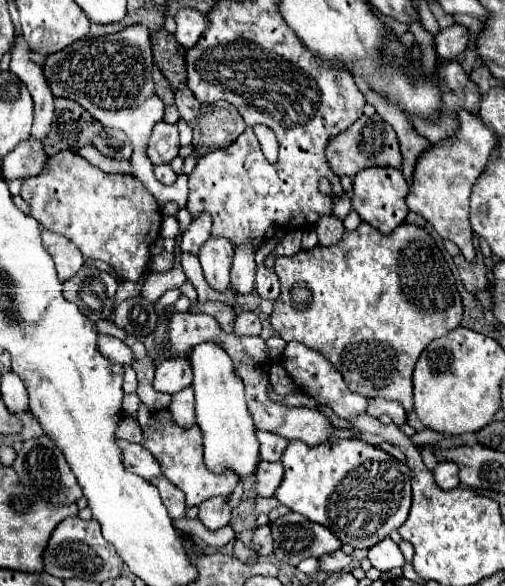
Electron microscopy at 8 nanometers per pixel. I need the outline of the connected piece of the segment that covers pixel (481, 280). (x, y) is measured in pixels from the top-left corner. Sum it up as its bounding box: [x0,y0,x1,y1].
[454,236,488,294]

